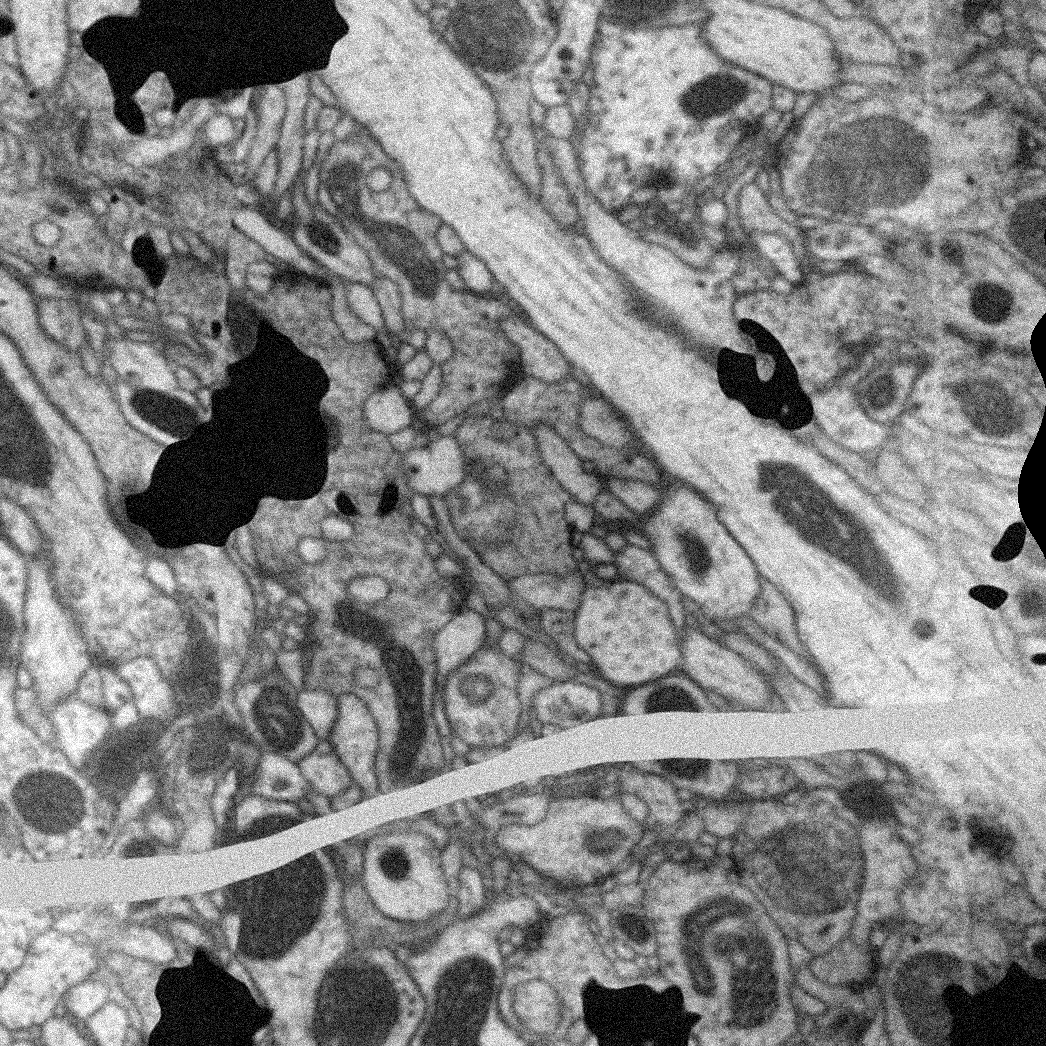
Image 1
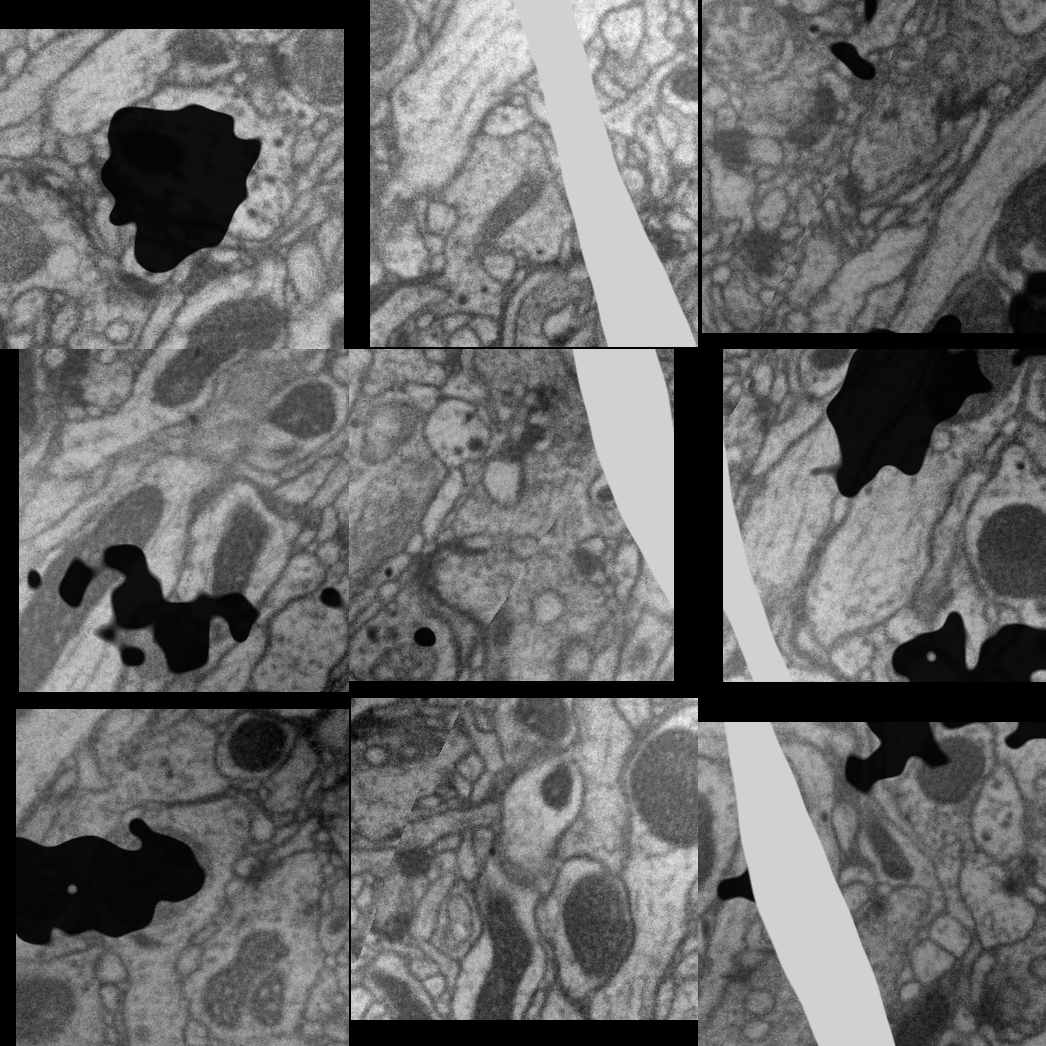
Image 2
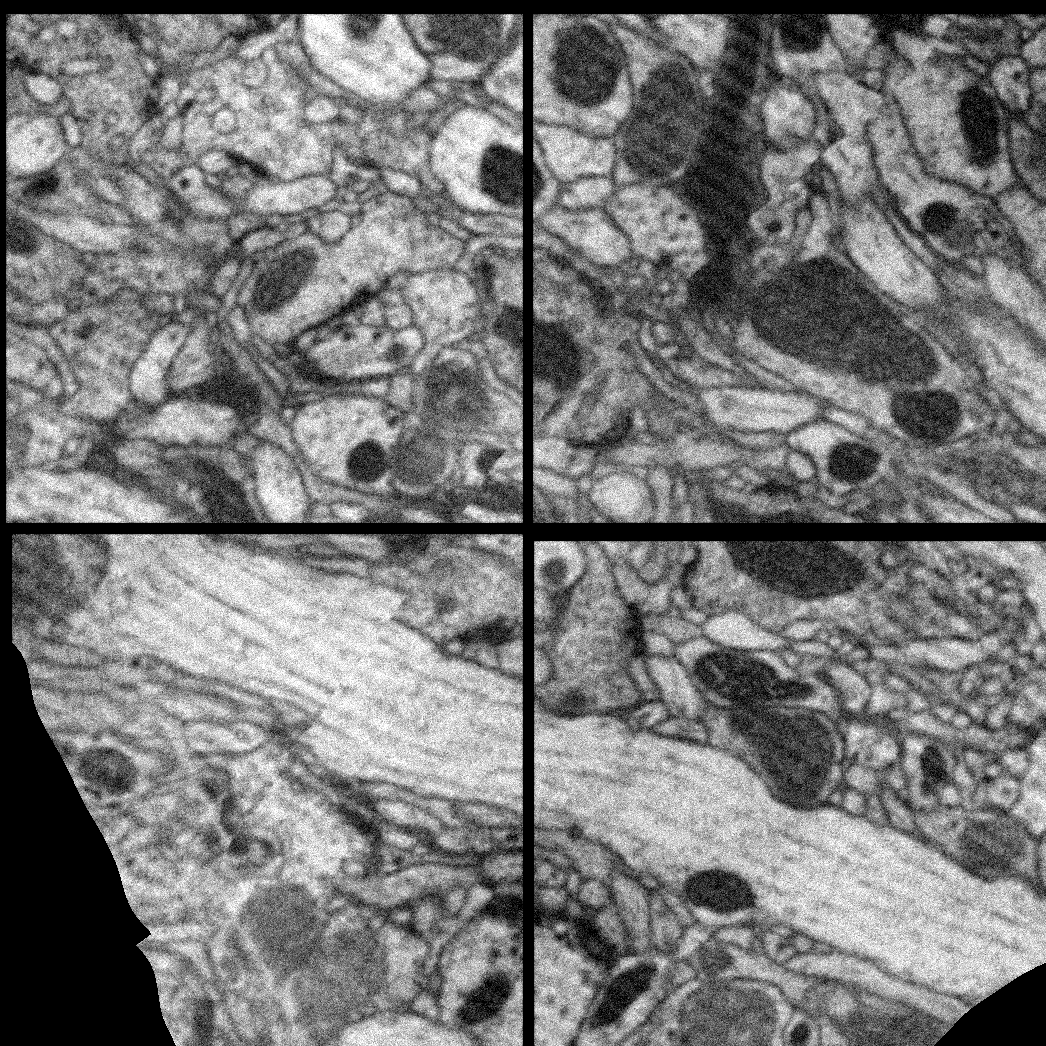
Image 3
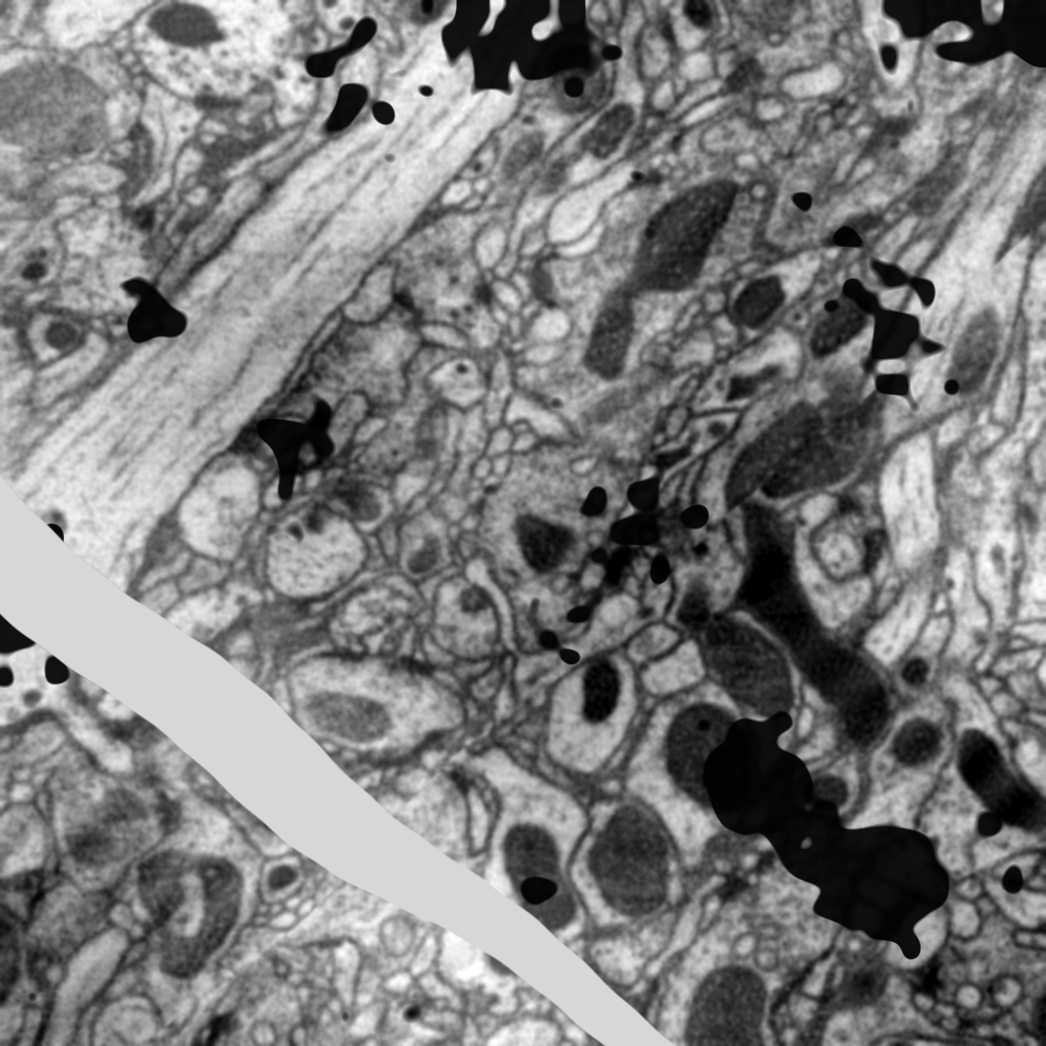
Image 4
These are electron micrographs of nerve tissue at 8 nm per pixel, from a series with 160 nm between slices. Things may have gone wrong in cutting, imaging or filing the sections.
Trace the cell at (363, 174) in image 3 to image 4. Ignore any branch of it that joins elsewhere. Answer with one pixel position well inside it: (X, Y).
(481, 822)

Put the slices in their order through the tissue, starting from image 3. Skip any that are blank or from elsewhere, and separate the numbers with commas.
3, 4, 1, 2

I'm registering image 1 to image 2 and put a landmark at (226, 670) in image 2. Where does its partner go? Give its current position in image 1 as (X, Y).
(700, 646)

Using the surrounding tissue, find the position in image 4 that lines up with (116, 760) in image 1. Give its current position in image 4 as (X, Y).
(853, 698)

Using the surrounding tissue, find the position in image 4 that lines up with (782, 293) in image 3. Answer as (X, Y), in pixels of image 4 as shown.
(802, 465)

